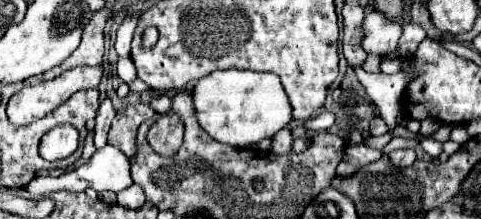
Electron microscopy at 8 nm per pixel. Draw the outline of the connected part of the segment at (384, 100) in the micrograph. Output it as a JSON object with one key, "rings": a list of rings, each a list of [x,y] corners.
{"rings":[[[362,67],[354,69],[358,81],[364,85],[366,95],[372,99],[372,103],[380,109],[382,119],[390,129],[396,127],[396,117],[400,115],[400,99],[406,89],[406,77],[404,73],[396,75],[384,75],[384,73],[366,73]]]}

